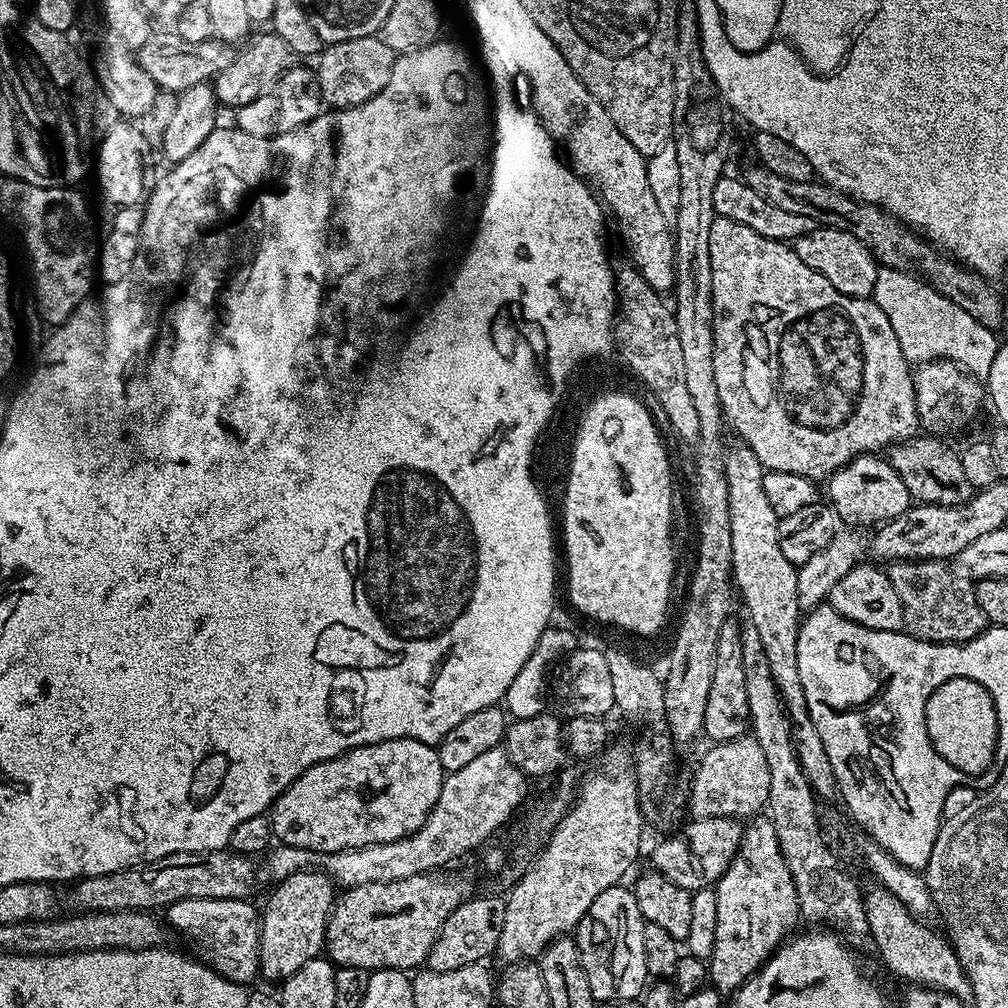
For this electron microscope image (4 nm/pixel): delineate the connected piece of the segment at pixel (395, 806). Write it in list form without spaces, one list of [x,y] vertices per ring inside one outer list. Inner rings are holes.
[[[398,738],[397,740],[387,740],[377,744],[367,744],[361,748],[352,748],[349,752],[336,757],[334,760],[323,760],[320,764],[310,766],[273,802],[270,809],[272,835],[280,844],[289,844],[295,848],[310,850],[311,852],[343,852],[349,848],[365,848],[366,846],[401,840],[407,836],[412,836],[426,822],[426,818],[438,802],[438,796],[442,794],[442,782],[445,775],[439,751],[433,745],[423,744],[417,740]]]

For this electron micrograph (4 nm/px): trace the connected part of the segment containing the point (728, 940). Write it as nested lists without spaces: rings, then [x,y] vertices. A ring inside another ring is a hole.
[[[753,819],[745,827],[744,836],[740,839],[736,856],[714,885],[714,891],[718,898],[718,927],[714,930],[712,956],[706,963],[711,987],[717,988],[721,994],[737,992],[776,953],[776,949],[793,931],[791,928],[796,923],[801,923],[802,920],[798,893],[795,890],[794,880],[786,864],[786,859],[783,858],[782,850],[779,849],[775,828],[770,819],[760,819]]]

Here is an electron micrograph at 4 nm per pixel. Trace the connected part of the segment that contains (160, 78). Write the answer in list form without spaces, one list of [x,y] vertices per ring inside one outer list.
[[[157,31],[146,42],[146,46],[138,49],[138,59],[142,70],[154,78],[157,89],[179,94],[190,90],[190,86],[209,83],[219,72],[232,64],[234,52],[229,45],[215,39],[206,42],[185,42],[178,38],[175,31]]]

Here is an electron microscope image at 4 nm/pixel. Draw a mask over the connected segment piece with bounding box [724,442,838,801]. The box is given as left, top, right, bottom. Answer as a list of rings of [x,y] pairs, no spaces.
[[[742,442],[729,443],[724,454],[724,473],[726,474],[726,482],[728,483],[728,493],[730,494],[730,534],[732,538],[732,579],[734,581],[735,591],[744,599],[744,608],[748,611],[747,619],[752,621],[755,629],[758,630],[759,637],[762,638],[762,650],[766,652],[766,659],[770,666],[770,674],[773,675],[773,682],[776,683],[776,689],[779,692],[780,701],[783,704],[783,709],[787,713],[787,717],[791,723],[792,741],[795,744],[797,760],[801,764],[806,779],[809,780],[809,786],[812,787],[815,795],[821,801],[828,800],[831,796],[837,795],[838,789],[836,779],[834,778],[834,766],[830,766],[830,758],[826,754],[826,746],[822,746],[822,738],[818,735],[818,730],[814,726],[814,722],[810,718],[810,710],[806,706],[806,690],[802,690],[802,678],[798,678],[798,634],[800,633],[800,622],[802,619],[802,611],[798,604],[798,572],[797,565],[790,562],[790,558],[785,558],[782,554],[782,546],[778,546],[778,526],[780,521],[776,511],[770,506],[769,499],[766,498],[766,489],[762,484],[762,478],[765,474],[765,468],[760,465],[758,458],[754,454],[754,450],[750,450],[750,446],[746,446]]]

